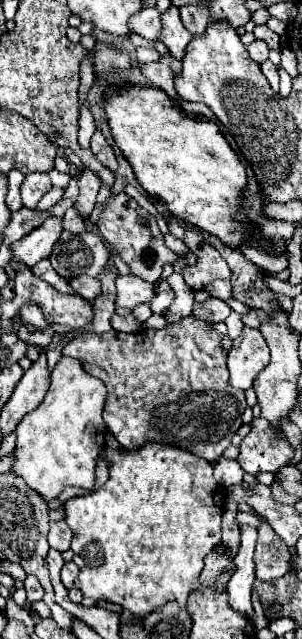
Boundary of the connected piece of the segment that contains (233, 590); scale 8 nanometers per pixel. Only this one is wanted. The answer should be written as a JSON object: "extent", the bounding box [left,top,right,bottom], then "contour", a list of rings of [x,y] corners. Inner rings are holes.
{"extent":[227,526,257,614],"contour":[[[239,526],[241,530],[241,546],[235,558],[237,572],[231,576],[227,588],[229,588],[229,602],[231,608],[243,612],[243,614],[253,614],[251,606],[251,590],[255,582],[255,562],[253,562],[253,552],[257,544],[257,528],[253,526]]]}

